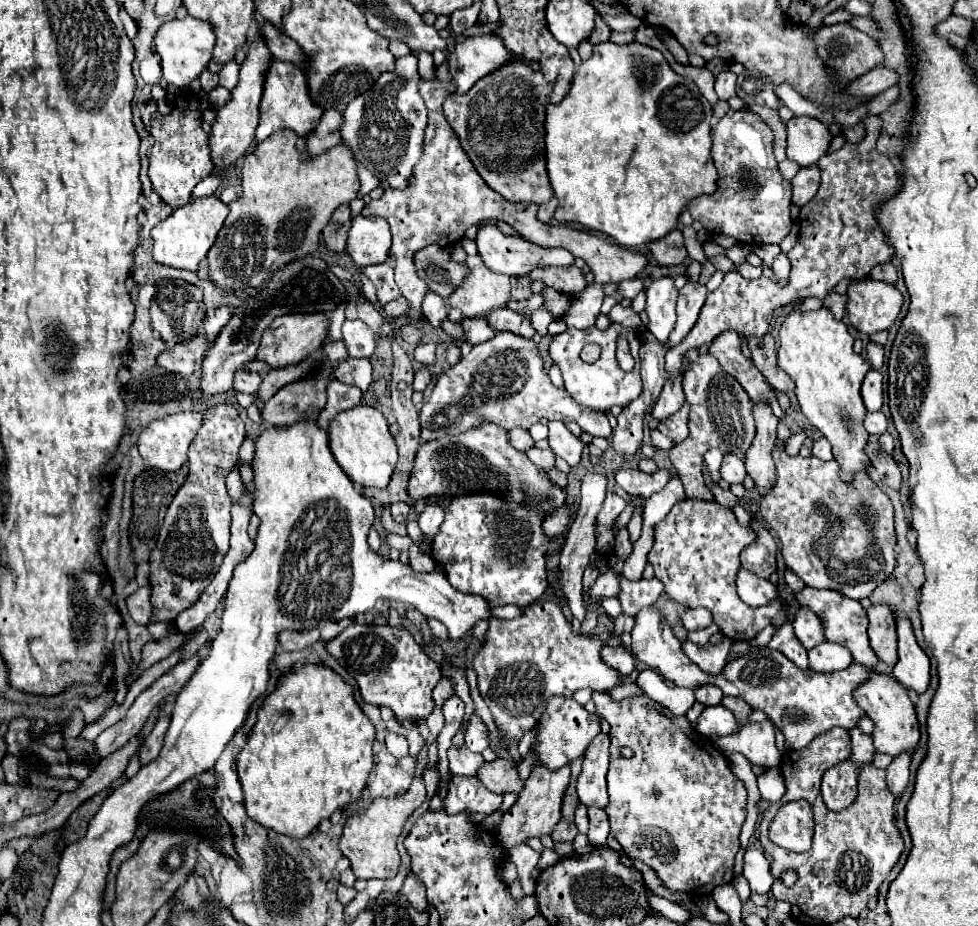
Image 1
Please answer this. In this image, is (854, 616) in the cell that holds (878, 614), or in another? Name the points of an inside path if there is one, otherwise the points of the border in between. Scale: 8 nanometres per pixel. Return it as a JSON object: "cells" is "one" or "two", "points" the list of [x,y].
{"cells":"two","points":[[866,611],[869,619],[869,625],[867,628],[869,642],[871,648],[873,649],[873,652],[878,656],[879,661]]}

